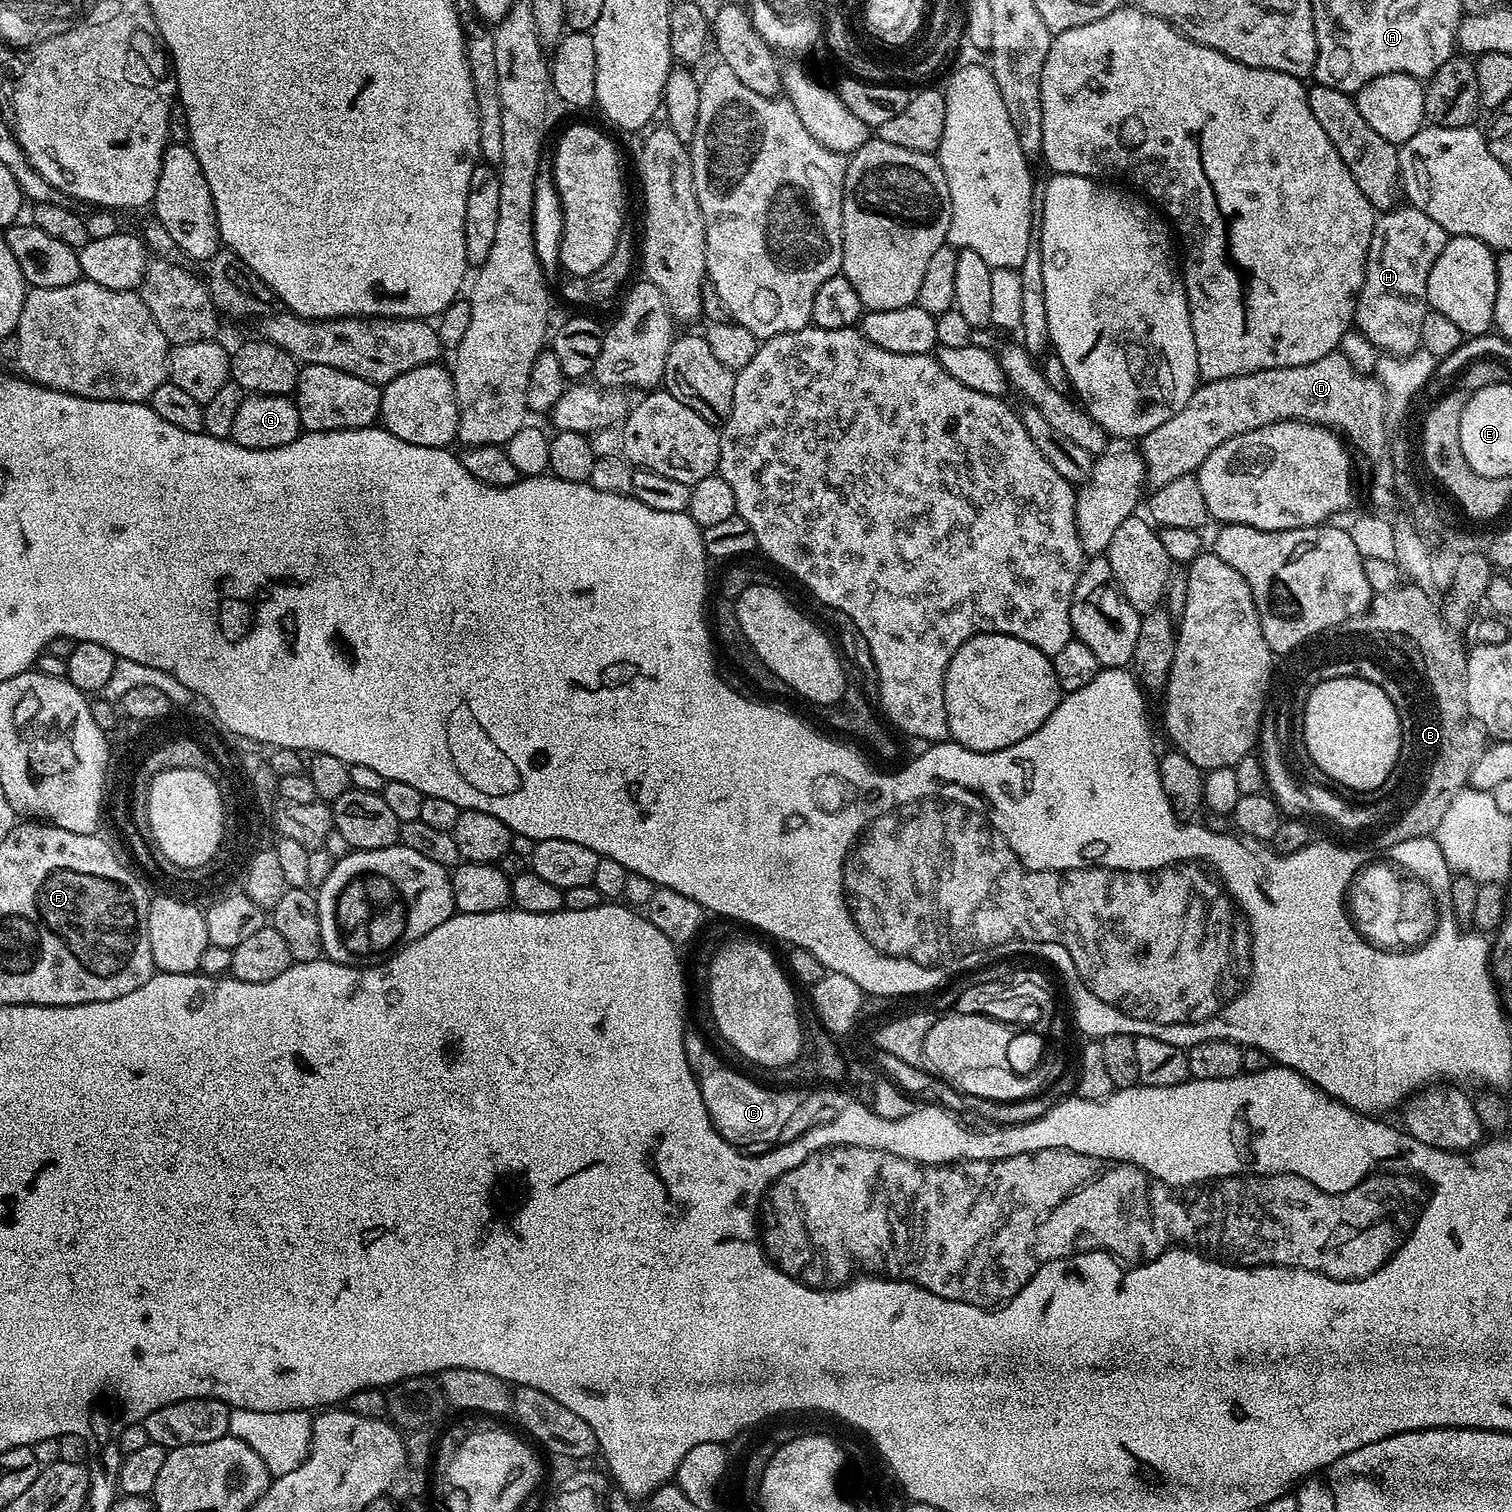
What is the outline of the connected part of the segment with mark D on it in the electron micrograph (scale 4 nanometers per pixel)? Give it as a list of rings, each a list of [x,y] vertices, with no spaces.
[[[1337,350],[1306,366],[1258,370],[1254,374],[1201,383],[1178,414],[1162,422],[1162,426],[1154,426],[1150,434],[1139,437],[1138,451],[1144,460],[1147,483],[1157,490],[1176,478],[1193,475],[1222,442],[1283,420],[1305,420],[1307,424],[1330,428],[1361,457],[1367,452],[1379,452],[1383,444],[1380,415],[1385,385],[1372,376],[1360,376],[1351,358]]]

